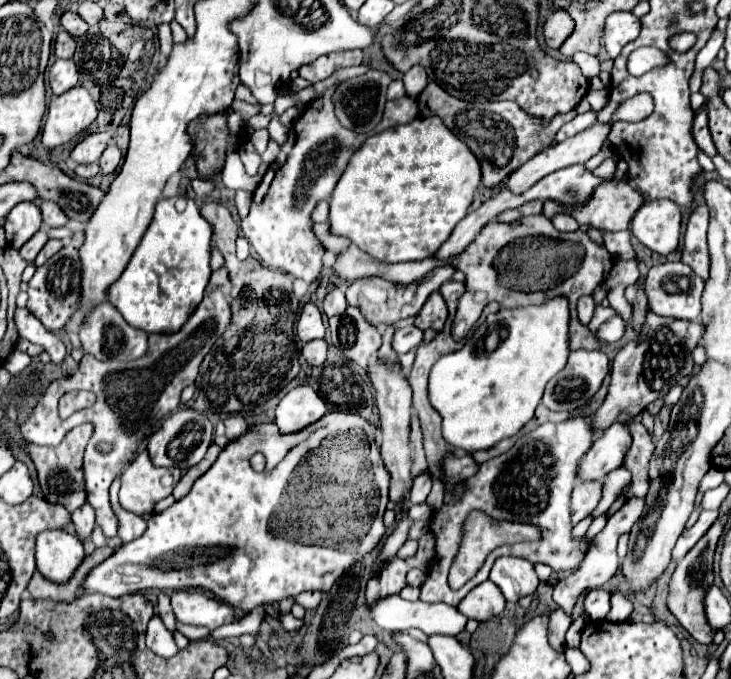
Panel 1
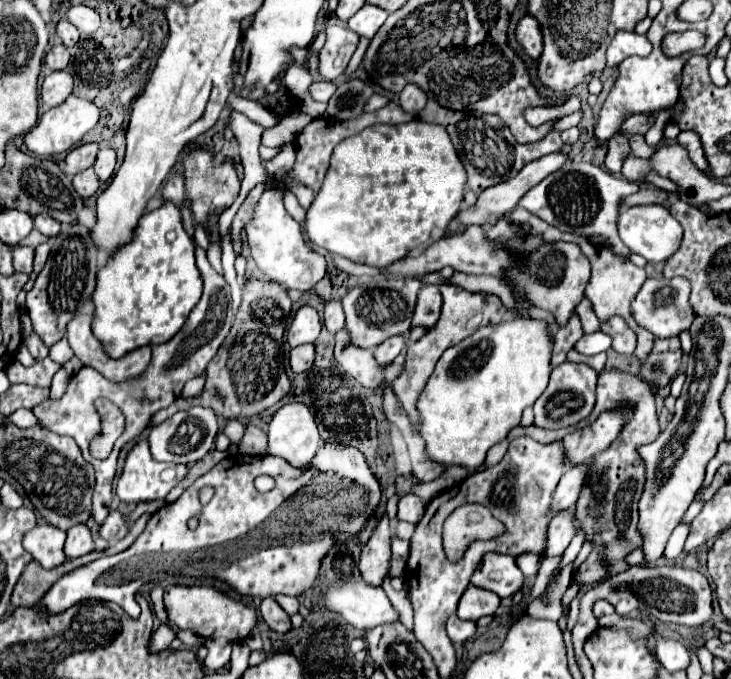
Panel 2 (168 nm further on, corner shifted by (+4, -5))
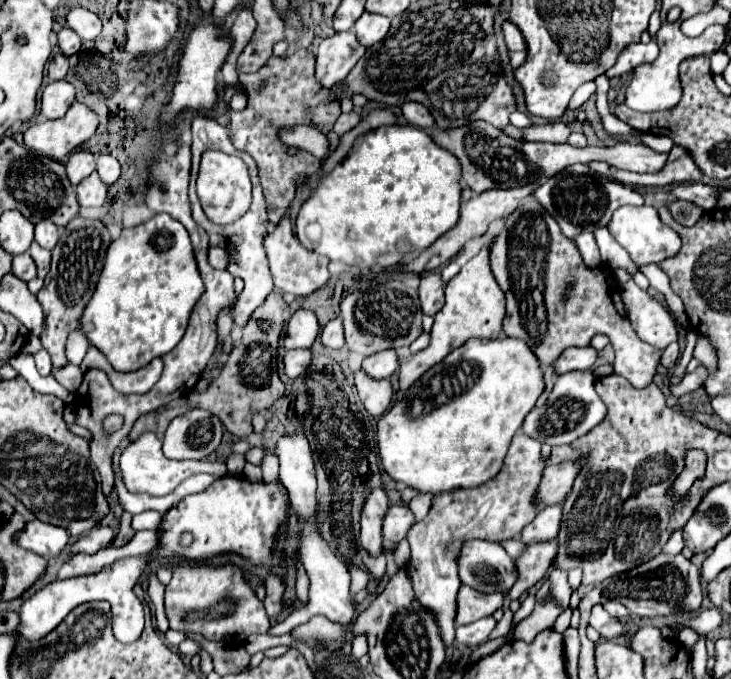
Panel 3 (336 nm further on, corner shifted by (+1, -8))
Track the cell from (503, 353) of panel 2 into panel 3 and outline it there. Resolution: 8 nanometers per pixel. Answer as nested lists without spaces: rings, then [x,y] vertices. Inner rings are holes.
[[[495,338],[495,340],[467,340],[463,346],[459,346],[457,350],[453,350],[445,360],[441,360],[439,364],[435,364],[431,370],[427,370],[407,392],[407,406],[401,408],[401,402],[397,402],[387,414],[381,416],[379,424],[377,424],[377,436],[379,436],[379,458],[381,458],[381,466],[385,472],[389,472],[389,476],[397,482],[405,482],[421,492],[447,492],[453,488],[473,488],[479,486],[483,482],[487,482],[489,478],[493,478],[503,464],[505,452],[511,444],[513,434],[517,432],[517,428],[523,424],[523,418],[533,410],[537,398],[545,392],[545,380],[543,380],[543,370],[539,364],[539,358],[533,356],[531,348],[527,348],[527,344],[523,344],[523,340],[519,338]]]

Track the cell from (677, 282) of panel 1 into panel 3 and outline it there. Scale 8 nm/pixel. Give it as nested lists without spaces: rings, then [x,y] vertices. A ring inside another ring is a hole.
[[[633,280],[621,288],[627,318],[643,342],[653,344],[655,348],[667,348],[671,342],[677,342],[677,324],[659,300],[639,288]]]

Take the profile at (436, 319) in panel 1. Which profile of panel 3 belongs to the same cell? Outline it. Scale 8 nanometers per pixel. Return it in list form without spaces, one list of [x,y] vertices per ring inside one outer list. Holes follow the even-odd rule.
[[[427,274],[419,284],[419,298],[425,316],[435,316],[443,306],[441,274]]]

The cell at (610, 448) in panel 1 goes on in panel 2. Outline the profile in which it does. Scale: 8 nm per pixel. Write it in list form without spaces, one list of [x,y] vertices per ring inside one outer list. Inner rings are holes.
[[[576,465],[576,467],[566,469],[566,473],[562,475],[562,479],[552,495],[552,503],[548,509],[550,515],[570,509],[576,503],[576,497],[580,495],[580,485],[584,483],[584,469],[588,469],[588,465]]]

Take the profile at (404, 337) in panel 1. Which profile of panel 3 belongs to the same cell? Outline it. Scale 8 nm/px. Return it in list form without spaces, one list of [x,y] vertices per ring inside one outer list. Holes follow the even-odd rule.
[[[383,350],[363,360],[363,370],[373,378],[389,378],[399,368],[399,358],[395,350]]]

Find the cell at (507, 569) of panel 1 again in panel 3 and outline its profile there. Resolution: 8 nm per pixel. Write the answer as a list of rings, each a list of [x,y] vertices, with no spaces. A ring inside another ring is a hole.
[[[471,540],[463,544],[461,556],[459,556],[459,576],[461,582],[479,590],[479,592],[501,592],[507,594],[511,584],[515,584],[515,562],[507,556],[505,548],[495,542],[485,540]]]

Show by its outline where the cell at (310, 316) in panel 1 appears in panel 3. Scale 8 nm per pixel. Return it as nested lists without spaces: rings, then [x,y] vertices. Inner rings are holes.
[[[297,310],[287,324],[285,348],[311,348],[319,334],[317,316],[311,310]]]

